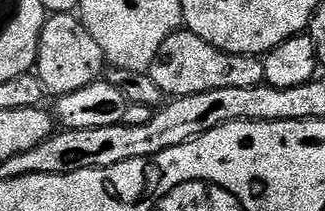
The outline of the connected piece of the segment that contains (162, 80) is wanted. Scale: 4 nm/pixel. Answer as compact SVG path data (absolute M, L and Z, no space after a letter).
M182 28L171 36L167 36L167 40L163 40L163 44L159 44L159 52L147 73L151 76L151 80L155 80L162 95L175 99L183 96L195 96L195 92L216 92L218 88L255 88L265 81L264 63L264 57L256 54L223 52L219 48L215 48L215 44L207 44L207 40L195 36L195 32Z

